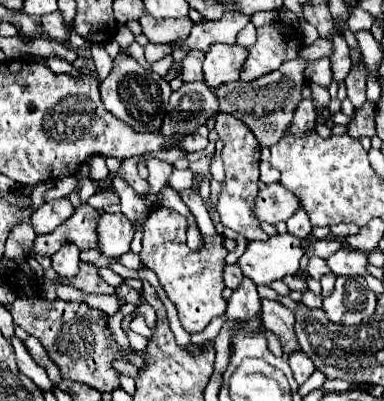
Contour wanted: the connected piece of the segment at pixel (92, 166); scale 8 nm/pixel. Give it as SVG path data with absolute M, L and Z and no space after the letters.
M101 153L91 155L89 161L87 161L87 167L89 167L89 177L93 181L101 181L101 179L105 179L109 175L107 165L105 165L105 155L101 155Z

